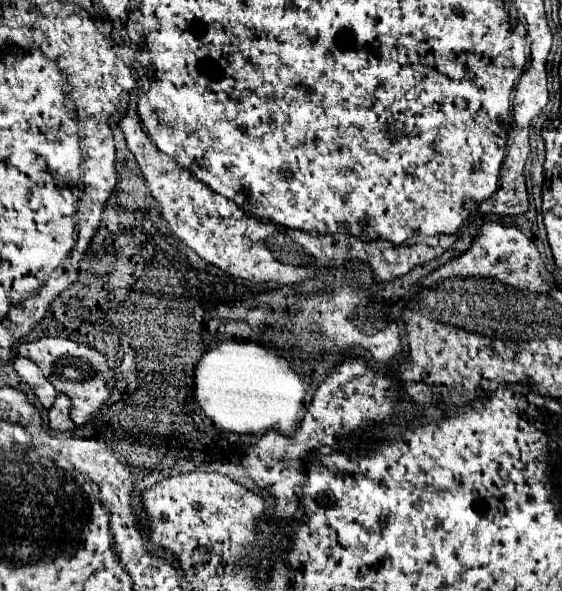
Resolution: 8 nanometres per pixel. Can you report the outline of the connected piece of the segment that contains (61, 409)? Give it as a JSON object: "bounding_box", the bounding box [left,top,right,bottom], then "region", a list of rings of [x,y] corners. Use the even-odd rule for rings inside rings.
{"bounding_box":[47,394,75,432],"region":[[[57,394],[53,406],[47,410],[49,428],[53,432],[67,432],[67,430],[75,428],[75,424],[69,418],[69,404],[71,404],[71,400],[65,394]]]}

